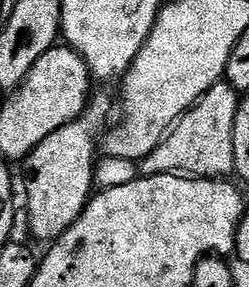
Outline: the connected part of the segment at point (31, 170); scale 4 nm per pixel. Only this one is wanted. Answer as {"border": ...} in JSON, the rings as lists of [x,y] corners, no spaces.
{"border":[[[95,94],[92,102],[75,123],[64,125],[56,129],[56,133],[44,137],[44,141],[40,141],[40,145],[36,145],[30,156],[24,160],[26,167],[24,207],[30,212],[30,234],[35,240],[53,241],[60,238],[82,215],[86,204],[90,202],[96,187],[94,146],[97,143],[99,146],[100,136],[107,126],[106,118],[109,115],[109,101],[104,96]]]}

